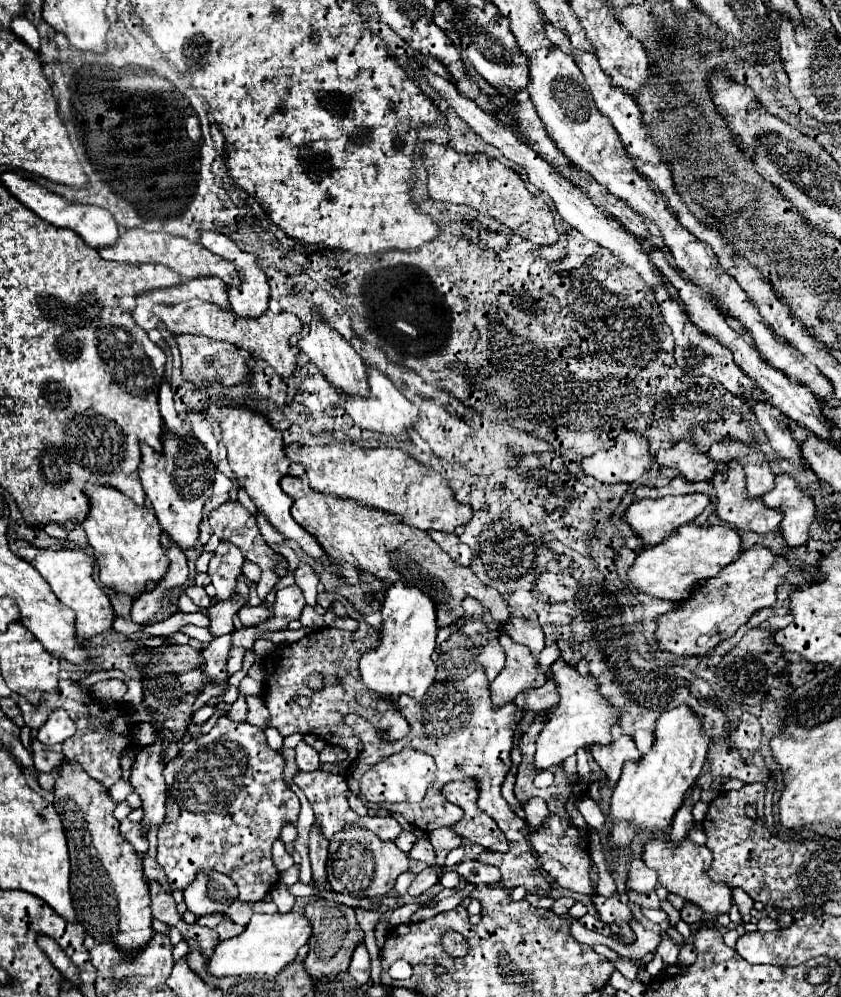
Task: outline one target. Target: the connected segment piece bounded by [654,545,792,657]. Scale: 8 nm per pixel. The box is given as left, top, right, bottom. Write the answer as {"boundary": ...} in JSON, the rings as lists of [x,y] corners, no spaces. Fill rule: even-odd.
{"boundary":[[[756,545],[726,565],[718,577],[700,583],[688,599],[678,603],[674,611],[656,617],[656,645],[664,653],[674,655],[706,655],[724,639],[730,639],[740,625],[744,625],[758,609],[772,607],[776,601],[776,587],[790,577],[790,563],[762,545]]]}

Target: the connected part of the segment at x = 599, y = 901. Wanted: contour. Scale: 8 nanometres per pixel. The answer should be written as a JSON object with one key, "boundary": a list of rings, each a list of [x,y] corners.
{"boundary":[[[594,895],[592,897],[594,901],[594,907],[598,911],[598,915],[602,917],[602,921],[614,925],[616,921],[622,921],[622,923],[630,923],[632,919],[632,913],[630,913],[630,907],[620,903],[618,895],[614,897],[602,897],[602,895]]]}

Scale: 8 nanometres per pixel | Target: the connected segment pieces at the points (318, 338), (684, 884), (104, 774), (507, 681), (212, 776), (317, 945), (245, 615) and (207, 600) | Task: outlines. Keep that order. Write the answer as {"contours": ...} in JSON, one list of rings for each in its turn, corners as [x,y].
{"contours":[[[[314,313],[314,319],[310,323],[310,333],[298,341],[298,349],[310,357],[310,363],[314,363],[320,369],[324,379],[336,391],[340,391],[344,395],[362,395],[362,397],[368,395],[370,387],[368,387],[368,379],[366,379],[366,363],[350,347],[350,343],[346,339],[342,339],[330,325],[326,325],[318,317],[318,313]]],[[[658,837],[658,839],[652,839],[644,845],[642,861],[646,863],[646,867],[650,867],[658,873],[658,883],[662,887],[666,887],[668,893],[680,895],[682,899],[686,899],[688,903],[700,907],[706,913],[720,915],[720,913],[730,911],[730,907],[732,907],[730,887],[726,887],[724,883],[714,883],[706,875],[706,871],[710,867],[710,861],[712,861],[712,853],[706,847],[696,845],[690,839],[684,839],[678,847],[672,847],[672,843],[668,839]]],[[[72,679],[60,681],[54,693],[42,695],[42,701],[40,701],[38,707],[30,705],[22,697],[20,697],[18,705],[20,705],[24,721],[26,721],[26,725],[30,729],[40,729],[42,723],[46,723],[46,719],[50,717],[50,711],[66,709],[68,715],[70,715],[70,719],[78,727],[78,731],[70,739],[66,739],[62,743],[66,761],[82,765],[82,769],[86,769],[86,773],[90,773],[92,779],[96,779],[106,789],[120,781],[120,773],[122,773],[122,769],[120,769],[120,757],[126,751],[126,747],[132,743],[132,737],[128,733],[128,731],[132,731],[132,725],[128,723],[128,715],[122,709],[124,705],[102,705],[92,695],[90,687],[82,687],[78,681],[72,681]]],[[[508,633],[500,635],[500,643],[506,653],[506,665],[490,685],[494,707],[512,703],[518,693],[542,687],[546,683],[546,673],[540,671],[528,647],[514,643]]],[[[220,717],[210,733],[184,743],[182,751],[166,765],[166,819],[158,833],[156,861],[164,869],[172,891],[184,891],[198,871],[216,869],[228,875],[244,901],[260,901],[276,883],[278,871],[272,865],[272,843],[280,837],[284,823],[296,823],[300,801],[282,779],[286,761],[268,747],[264,733],[250,723],[234,723]]],[[[312,899],[304,907],[304,915],[310,919],[310,925],[312,925],[312,935],[310,935],[310,941],[308,941],[310,953],[304,959],[304,967],[306,967],[306,973],[310,975],[310,979],[334,977],[334,975],[346,971],[348,965],[350,965],[354,949],[364,939],[364,933],[362,933],[358,921],[356,921],[354,909],[346,907],[342,903],[336,903],[332,899],[324,899],[324,901]]],[[[244,603],[244,607],[238,611],[238,619],[242,621],[244,627],[250,627],[250,625],[258,625],[262,621],[266,621],[270,617],[270,611],[266,607],[252,607],[248,603]]],[[[196,585],[184,588],[185,593],[200,608],[207,608],[213,605],[212,599],[207,595],[203,587]]]]}

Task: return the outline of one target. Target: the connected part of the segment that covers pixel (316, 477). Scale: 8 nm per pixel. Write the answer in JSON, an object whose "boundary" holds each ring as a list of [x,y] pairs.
{"boundary":[[[292,443],[286,447],[286,457],[306,467],[306,475],[314,491],[380,509],[400,517],[402,523],[424,531],[436,529],[442,533],[452,533],[456,527],[466,525],[472,517],[470,505],[456,503],[452,489],[436,471],[426,469],[400,449],[360,449],[352,443],[326,447],[304,447]]]}

